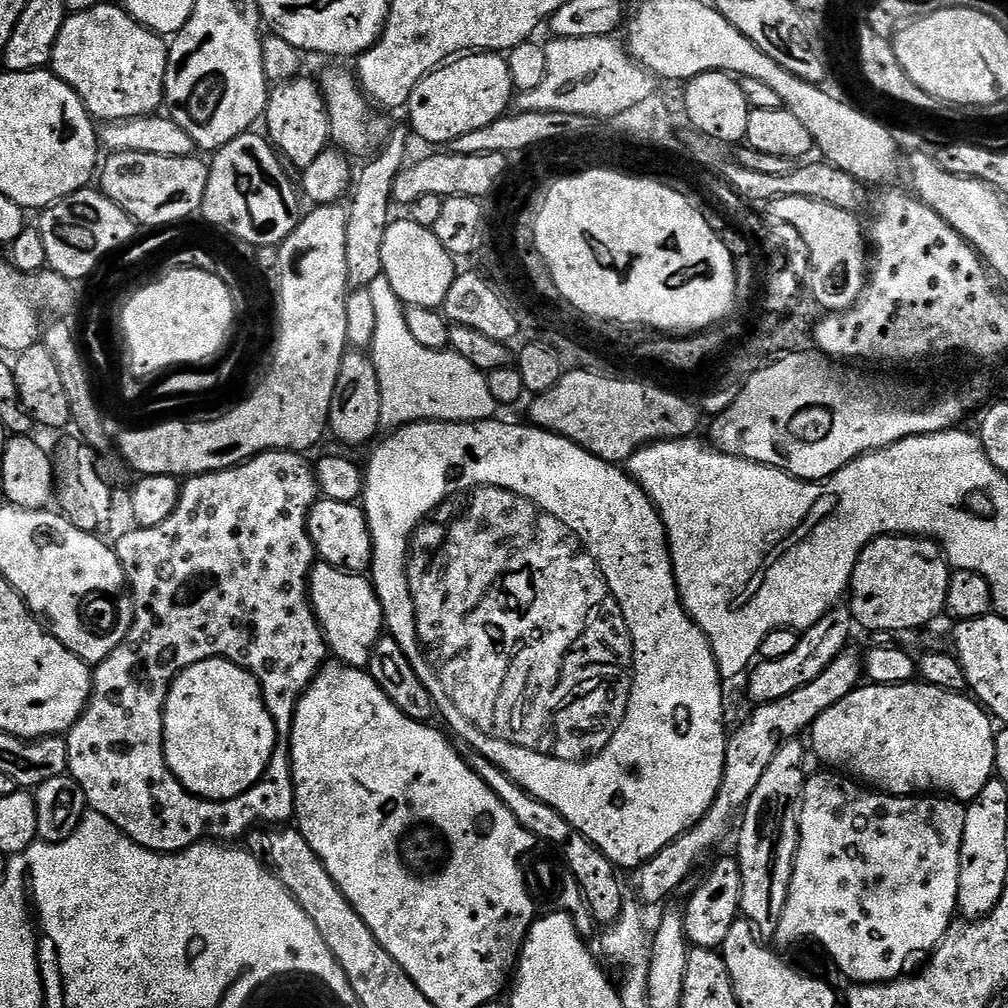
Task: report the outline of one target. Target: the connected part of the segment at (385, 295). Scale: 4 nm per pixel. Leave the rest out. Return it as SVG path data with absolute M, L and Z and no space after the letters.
M381 274L368 285L374 301L374 330L370 355L380 387L380 423L395 430L421 420L471 422L490 420L497 415L496 399L490 394L488 377L466 358L451 350L426 350L406 330L403 305L387 278Z

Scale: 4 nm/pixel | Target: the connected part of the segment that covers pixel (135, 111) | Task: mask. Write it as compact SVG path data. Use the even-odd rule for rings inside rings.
M101 2L85 12L73 12L67 17L54 42L51 71L66 82L82 98L88 113L96 122L132 120L136 116L150 116L156 107L164 104L164 79L168 65L168 49L165 37L143 28L130 13L116 4Z

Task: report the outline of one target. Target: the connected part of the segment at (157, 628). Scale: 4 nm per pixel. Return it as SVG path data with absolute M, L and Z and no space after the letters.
M264 452L260 456L254 456L250 460L245 460L243 464L237 464L235 468L228 468L224 472L211 472L210 474L202 474L201 476L190 476L183 481L180 489L180 501L178 506L174 506L174 512L170 514L170 518L166 518L166 522L160 523L159 526L150 526L149 528L137 528L133 527L132 532L128 532L125 536L120 536L117 540L114 540L114 547L116 549L116 557L118 562L122 566L124 571L124 577L128 580L128 591L132 598L132 609L134 610L134 618L132 619L132 625L130 630L126 634L126 638L122 638L122 642L115 648L114 651L108 655L102 663L95 665L92 674L92 696L88 699L88 704L84 708L84 712L78 718L78 722L66 733L66 739L68 742L68 772L73 780L78 782L78 786L84 791L84 799L90 805L91 811L102 814L111 822L117 830L125 832L125 834L135 842L140 844L143 848L149 848L152 852L166 853L166 852L181 852L183 848L189 848L191 844L198 844L204 841L212 842L236 842L239 836L244 836L251 830L255 824L264 824L260 826L280 826L285 822L291 821L296 814L296 799L294 798L294 786L292 785L292 761L290 759L290 748L287 743L280 742L276 745L276 749L273 750L273 756L269 760L269 766L262 774L259 781L256 784L250 786L244 793L238 794L236 797L232 797L229 800L207 800L206 798L195 796L190 792L178 780L178 778L171 772L167 766L166 758L163 754L163 716L164 716L164 703L167 701L168 691L171 689L171 684L177 682L181 678L184 670L189 670L195 665L200 665L201 662L206 662L207 659L214 659L220 657L222 659L229 660L232 663L236 663L242 668L242 670L249 671L254 676L256 682L261 686L261 698L264 700L265 708L270 714L270 718L273 719L274 726L276 727L277 734L280 738L288 738L292 735L292 719L296 713L296 707L300 701L300 695L308 689L308 683L314 679L316 673L324 667L326 661L329 659L330 653L328 650L328 643L324 640L324 635L320 632L320 623L316 621L316 615L312 609L312 604L308 601L308 575L312 573L313 564L317 563L318 557L316 555L316 547L310 542L310 536L308 534L308 512L313 506L315 506L318 499L318 489L316 487L316 474L311 463L307 464L304 461L305 457L298 452Z

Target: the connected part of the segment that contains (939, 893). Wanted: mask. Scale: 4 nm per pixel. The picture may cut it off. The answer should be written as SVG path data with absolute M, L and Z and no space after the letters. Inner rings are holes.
M821 770L815 776L809 776L804 782L804 793L800 795L800 841L796 847L796 861L792 867L790 888L782 918L778 922L775 943L795 945L804 932L818 942L828 944L836 955L837 969L845 972L852 982L862 984L886 984L897 979L905 971L908 959L915 952L931 953L941 938L948 932L948 927L957 915L956 899L958 898L958 866L962 850L962 834L966 826L966 808L959 800L945 798L940 794L914 796L889 796L868 786L861 786L855 779L832 770Z

